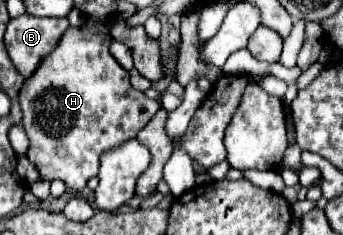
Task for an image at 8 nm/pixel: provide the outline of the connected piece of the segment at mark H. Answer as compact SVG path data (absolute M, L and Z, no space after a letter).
M86 19L82 27L68 27L60 39L60 45L40 63L36 73L26 79L20 91L20 107L24 113L22 121L30 139L26 157L38 169L42 179L60 179L72 191L82 191L88 179L98 175L100 155L104 151L134 139L160 109L158 101L148 99L144 91L138 91L130 85L128 71L110 53L110 43L110 23L104 19Z

